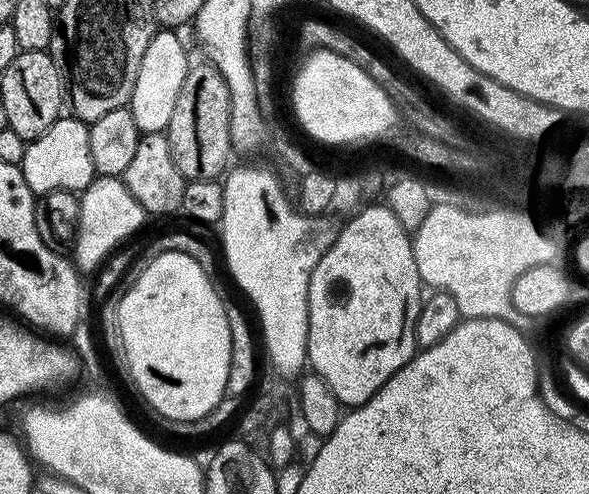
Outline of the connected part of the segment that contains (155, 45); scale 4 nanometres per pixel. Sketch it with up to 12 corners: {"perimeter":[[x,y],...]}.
{"perimeter":[[173,28],[143,52],[128,108],[142,134],[168,131],[191,59]]}

